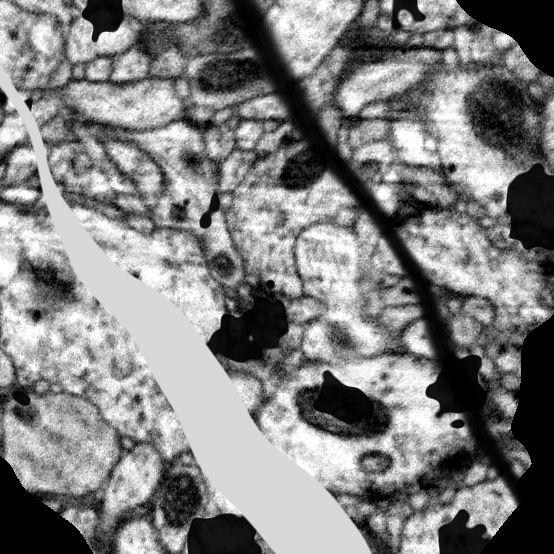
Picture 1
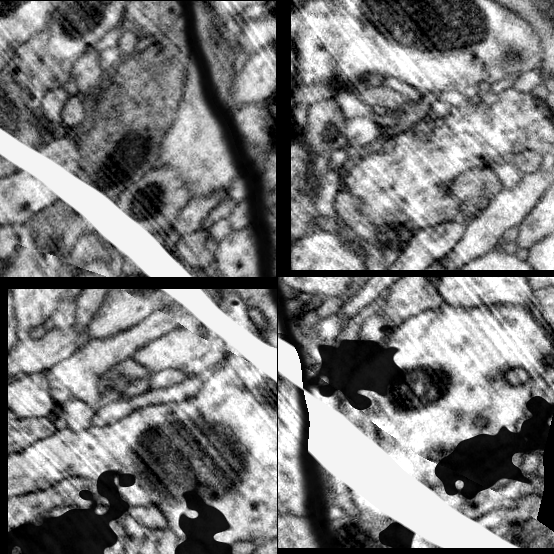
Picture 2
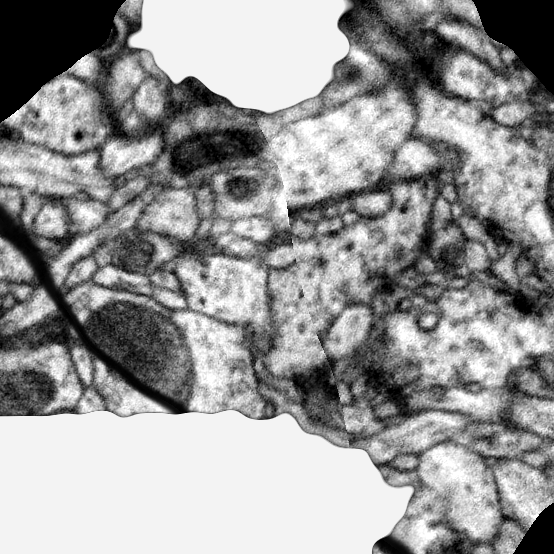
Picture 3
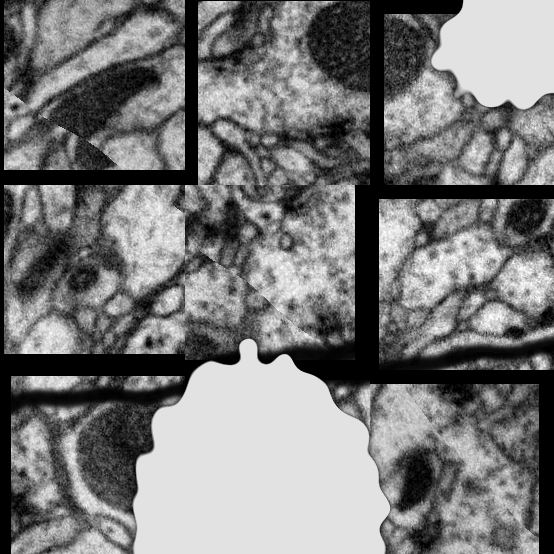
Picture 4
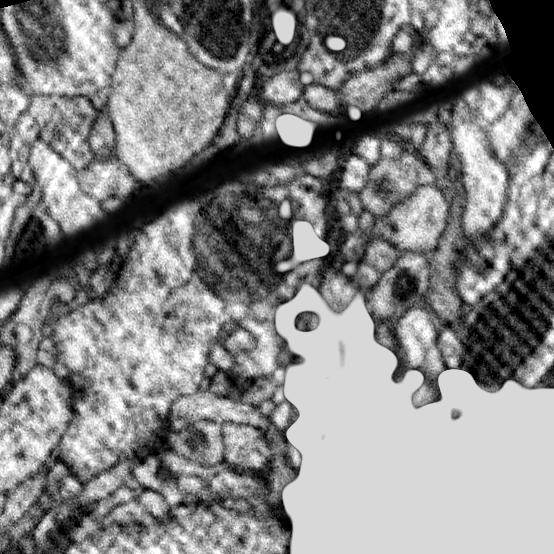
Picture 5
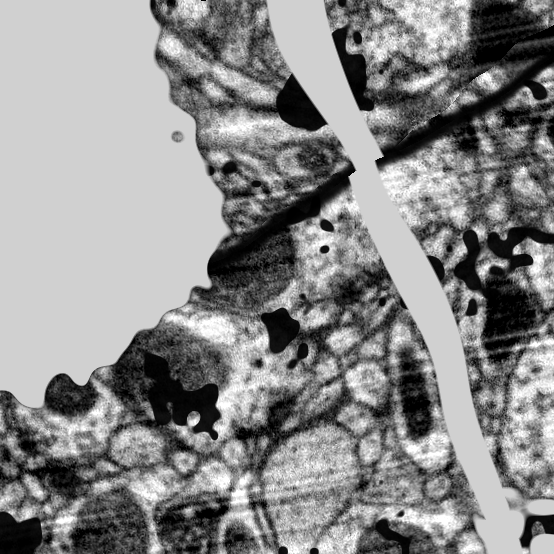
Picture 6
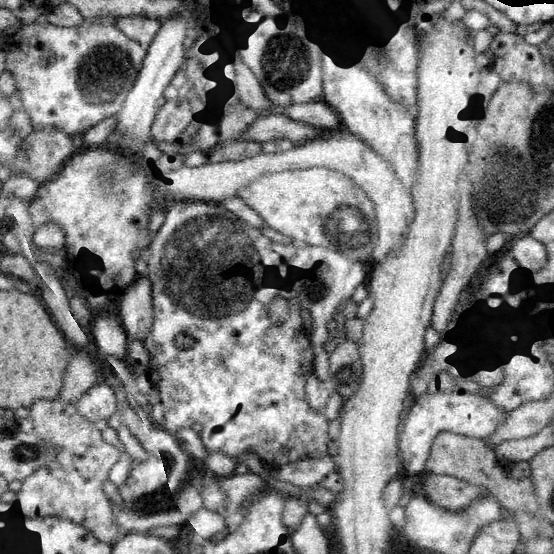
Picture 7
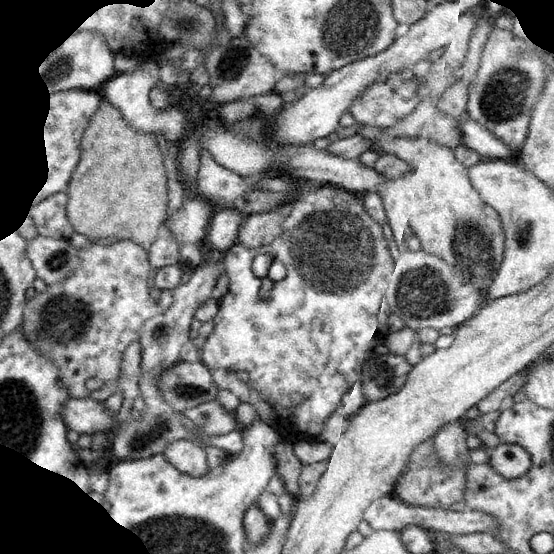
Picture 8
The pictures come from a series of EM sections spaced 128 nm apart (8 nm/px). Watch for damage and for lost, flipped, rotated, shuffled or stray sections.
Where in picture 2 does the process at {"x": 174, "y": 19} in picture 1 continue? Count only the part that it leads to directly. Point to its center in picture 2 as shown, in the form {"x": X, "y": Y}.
{"x": 17, "y": 199}

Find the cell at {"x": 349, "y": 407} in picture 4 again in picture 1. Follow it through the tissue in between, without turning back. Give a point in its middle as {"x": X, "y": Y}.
{"x": 324, "y": 418}

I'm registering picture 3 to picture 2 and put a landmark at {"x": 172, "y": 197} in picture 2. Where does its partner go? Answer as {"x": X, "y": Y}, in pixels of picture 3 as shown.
{"x": 276, "y": 202}

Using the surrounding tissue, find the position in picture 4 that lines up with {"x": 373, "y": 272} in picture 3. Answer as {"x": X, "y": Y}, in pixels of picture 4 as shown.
{"x": 226, "y": 244}

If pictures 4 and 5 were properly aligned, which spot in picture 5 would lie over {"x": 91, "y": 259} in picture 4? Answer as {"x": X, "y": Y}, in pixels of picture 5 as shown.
{"x": 388, "y": 326}

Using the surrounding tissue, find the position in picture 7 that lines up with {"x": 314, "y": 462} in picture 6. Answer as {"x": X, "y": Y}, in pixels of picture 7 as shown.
{"x": 24, "y": 348}

